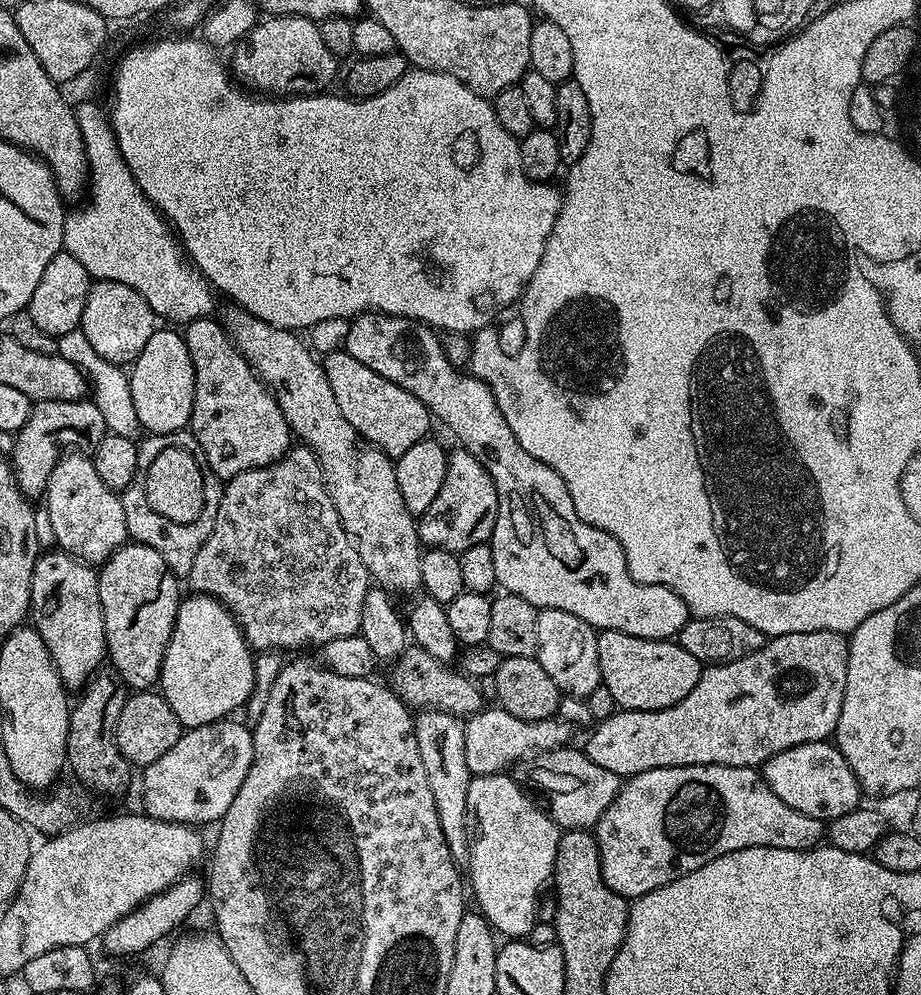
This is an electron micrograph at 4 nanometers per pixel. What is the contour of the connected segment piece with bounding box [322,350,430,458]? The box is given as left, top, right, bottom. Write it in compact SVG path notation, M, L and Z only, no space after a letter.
M346 351L330 353L328 357L323 357L322 363L342 415L346 417L346 422L350 422L350 426L354 426L356 435L361 440L370 441L375 448L381 448L385 454L395 458L406 454L406 450L410 450L414 442L429 435L429 410L421 400L414 398L414 394L374 374L370 366L362 366L358 358Z

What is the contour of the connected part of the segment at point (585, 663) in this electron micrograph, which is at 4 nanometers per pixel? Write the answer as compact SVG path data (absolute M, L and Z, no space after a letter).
M539 609L538 650L535 657L540 661L542 670L554 678L561 693L588 698L595 688L601 687L597 635L597 629L582 622L582 618L574 618L574 614L566 614L566 610Z

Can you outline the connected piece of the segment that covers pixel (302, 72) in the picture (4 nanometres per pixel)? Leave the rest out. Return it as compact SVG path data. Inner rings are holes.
M268 16L235 45L231 67L249 89L276 98L323 93L336 76L338 57L326 50L320 25L308 16Z

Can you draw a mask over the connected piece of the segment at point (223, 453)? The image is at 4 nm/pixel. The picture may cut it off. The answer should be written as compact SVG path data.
M216 318L190 322L183 329L182 335L194 370L190 431L202 446L214 474L219 476L221 481L227 482L246 470L273 464L290 447L290 429L278 402L265 388L264 381L252 371L244 355L237 350L235 339L229 333L228 336L224 333L223 326Z

